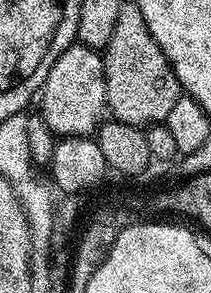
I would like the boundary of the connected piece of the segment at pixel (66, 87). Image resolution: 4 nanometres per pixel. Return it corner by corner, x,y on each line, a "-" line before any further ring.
74,43
53,62
41,89
41,114
56,137
91,136
105,116
105,66
102,55
94,48

